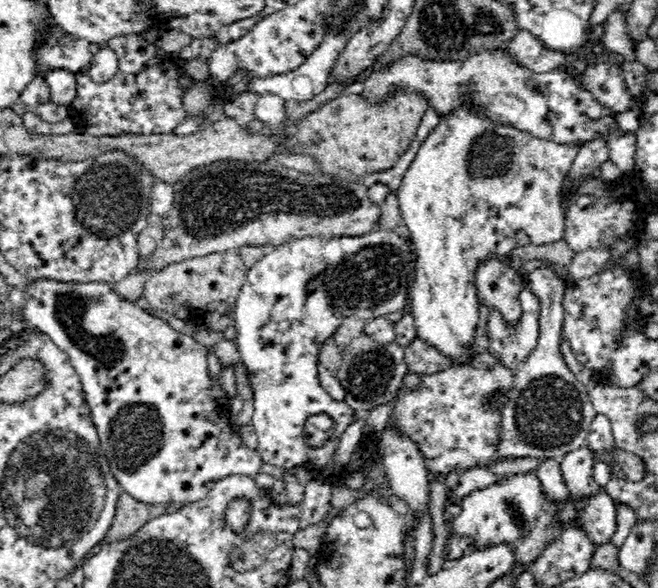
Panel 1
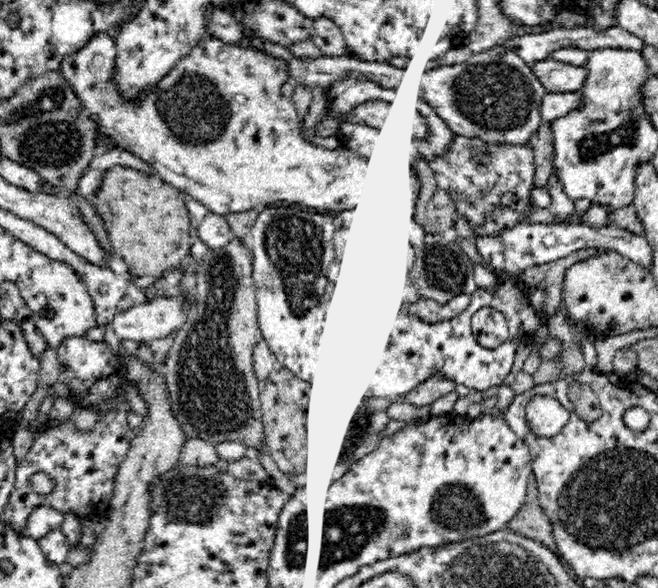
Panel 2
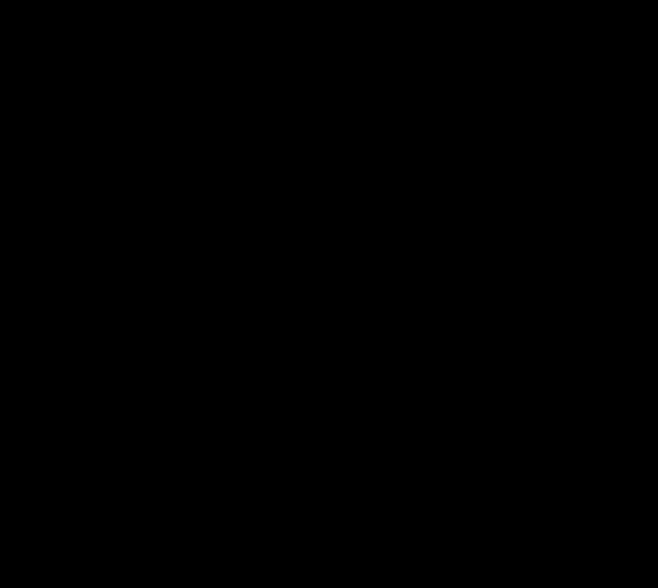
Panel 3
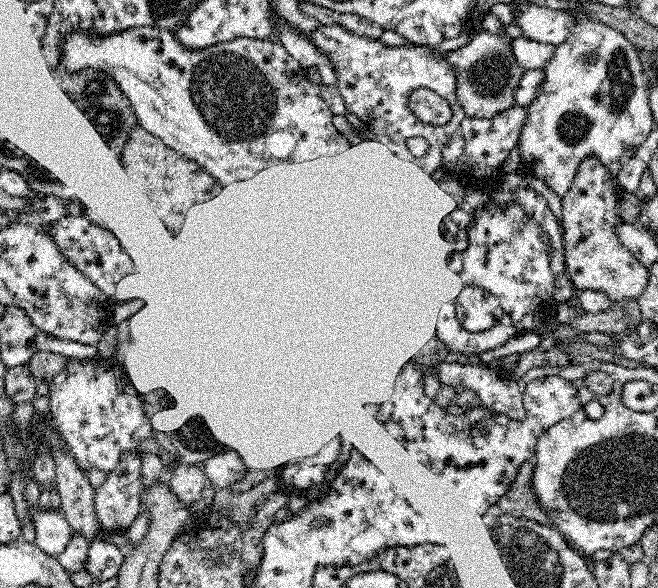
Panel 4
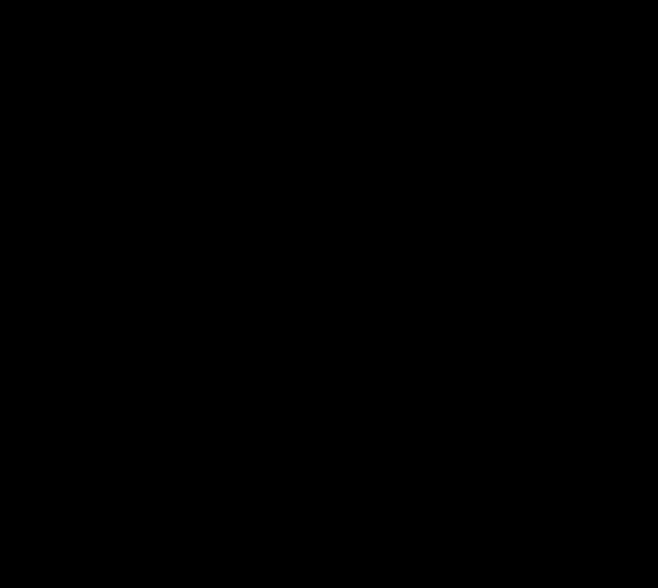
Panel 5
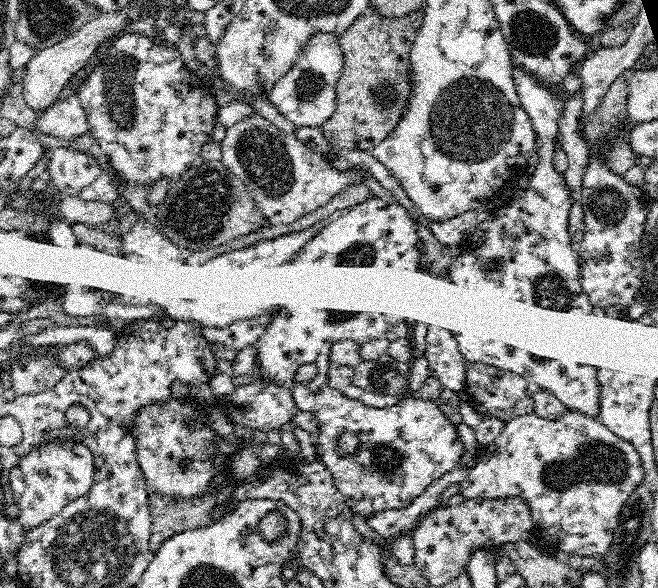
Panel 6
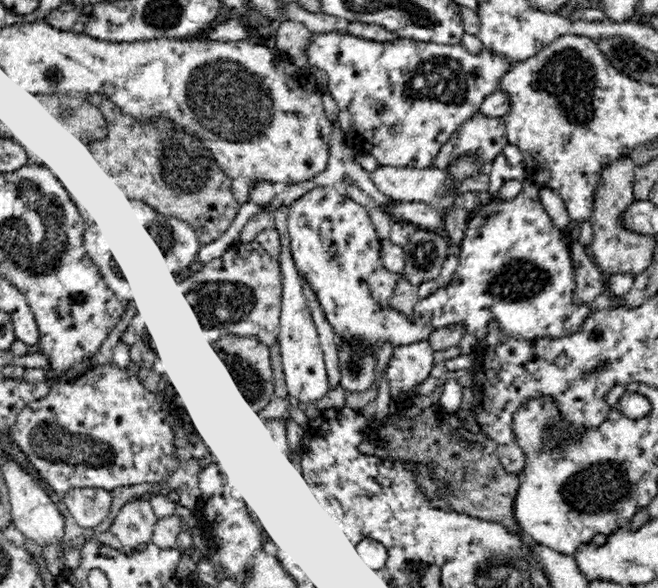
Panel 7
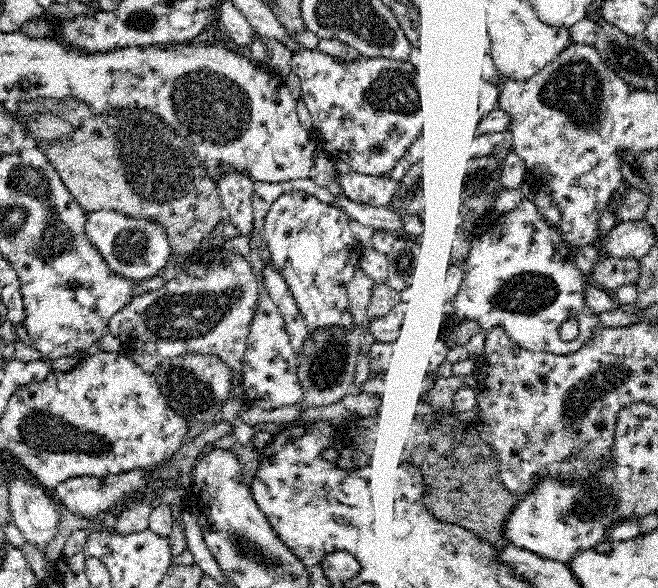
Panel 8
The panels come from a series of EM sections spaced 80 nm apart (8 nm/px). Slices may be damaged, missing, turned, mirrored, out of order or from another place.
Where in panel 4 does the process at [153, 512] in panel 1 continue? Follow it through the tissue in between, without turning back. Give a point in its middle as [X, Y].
[519, 501]

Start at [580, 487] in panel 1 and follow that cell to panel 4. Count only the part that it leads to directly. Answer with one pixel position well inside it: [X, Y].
[531, 56]

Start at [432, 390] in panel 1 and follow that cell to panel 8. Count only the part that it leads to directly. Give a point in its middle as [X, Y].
[499, 144]

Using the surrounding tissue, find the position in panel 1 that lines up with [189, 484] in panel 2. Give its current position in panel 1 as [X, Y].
[122, 193]

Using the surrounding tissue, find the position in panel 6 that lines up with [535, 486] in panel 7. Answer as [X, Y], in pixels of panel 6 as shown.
[197, 542]

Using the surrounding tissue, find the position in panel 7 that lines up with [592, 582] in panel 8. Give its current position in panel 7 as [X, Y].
[586, 567]

